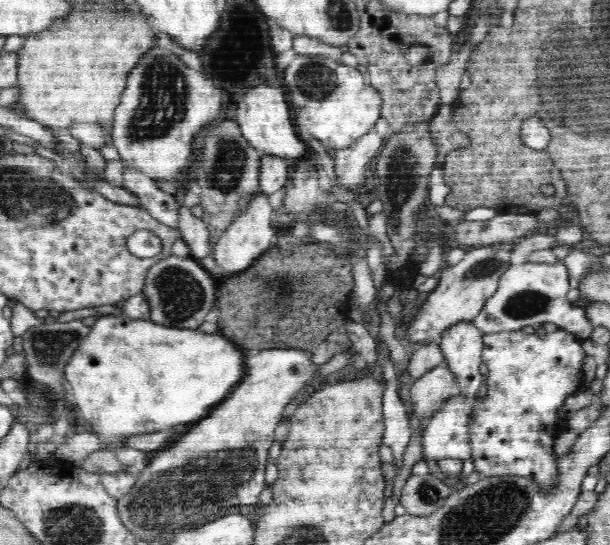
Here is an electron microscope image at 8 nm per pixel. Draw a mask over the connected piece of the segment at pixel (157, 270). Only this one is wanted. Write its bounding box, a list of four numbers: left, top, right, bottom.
[142,254,218,327]

